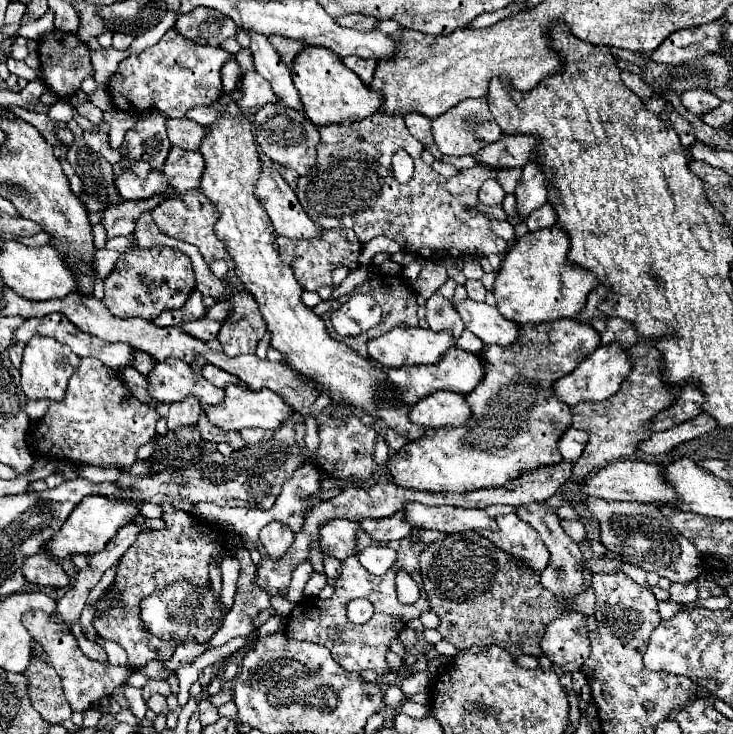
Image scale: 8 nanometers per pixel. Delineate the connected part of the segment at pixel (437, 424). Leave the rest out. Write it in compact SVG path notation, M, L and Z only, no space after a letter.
M435 392L419 400L411 412L411 422L425 428L443 428L443 426L463 426L471 416L471 408L465 402L465 396L455 392Z

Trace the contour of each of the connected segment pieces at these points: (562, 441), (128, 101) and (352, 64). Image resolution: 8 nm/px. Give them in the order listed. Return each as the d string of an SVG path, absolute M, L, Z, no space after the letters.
M567 428L563 432L563 436L559 438L559 450L561 450L561 456L563 460L571 460L575 462L579 458L579 454L583 452L585 444L587 444L587 438L589 434L583 432L583 430L577 430L577 428Z
M171 28L155 46L119 64L107 82L109 94L120 110L130 112L133 104L139 112L157 110L169 118L185 118L187 110L195 106L209 106L221 96L223 88L219 70L229 58L233 58L233 54L213 46L199 46Z
M347 56L347 58L343 58L343 64L347 66L347 68L351 68L365 84L369 84L371 82L371 78L373 78L373 72L375 72L375 62L371 62L371 60L363 60L363 58L355 58L355 56Z

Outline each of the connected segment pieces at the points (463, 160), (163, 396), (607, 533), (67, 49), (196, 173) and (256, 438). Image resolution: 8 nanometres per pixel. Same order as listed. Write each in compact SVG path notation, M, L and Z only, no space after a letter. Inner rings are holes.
M443 156L441 158L441 162L447 162L447 164L453 164L455 168L471 168L471 166L475 166L475 160L473 160L473 156Z
M167 358L167 362L157 362L147 380L149 394L159 402L171 404L195 396L201 406L217 406L225 400L223 388L217 388L201 374L195 374L191 366L179 362L179 358Z
M589 498L585 506L601 524L601 544L621 562L681 584L697 580L703 572L697 548L671 526L659 506L643 502L607 502L601 498Z
M53 30L39 40L39 60L41 60L43 82L59 98L69 98L71 94L75 94L75 90L79 90L83 78L93 76L89 48L75 34L69 34L63 30Z
M173 146L165 160L163 174L167 174L169 186L177 194L185 194L187 190L199 188L203 168L205 168L205 162L199 152L187 152Z
M243 428L239 431L241 437L249 444L256 444L263 440L263 438L269 438L273 436L275 430L264 430L262 428Z

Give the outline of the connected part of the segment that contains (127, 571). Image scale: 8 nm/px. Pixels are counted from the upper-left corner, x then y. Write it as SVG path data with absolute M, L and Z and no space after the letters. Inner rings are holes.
M169 502L161 503L164 511L162 519L167 524L165 530L143 530L137 540L131 544L131 548L123 554L117 576L115 576L115 588L119 606L111 608L103 614L95 610L93 626L97 634L105 640L117 642L129 656L131 656L131 668L145 666L149 660L167 660L171 658L177 644L167 644L159 638L149 638L147 630L143 630L143 622L139 618L139 602L141 598L149 596L155 590L163 590L169 582L175 582L179 578L191 582L197 588L203 588L209 584L209 560L211 554L223 556L227 552L223 540L225 536L215 528L215 540L213 540L213 524L195 518L193 514L175 509Z

